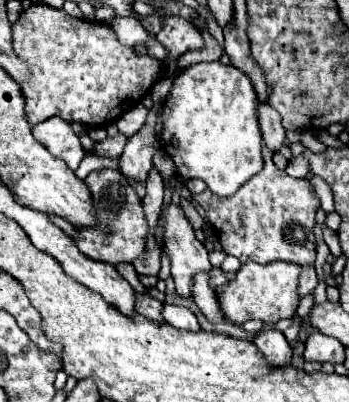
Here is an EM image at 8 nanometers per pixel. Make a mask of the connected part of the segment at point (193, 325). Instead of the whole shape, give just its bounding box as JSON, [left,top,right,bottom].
[162,304,200,332]

